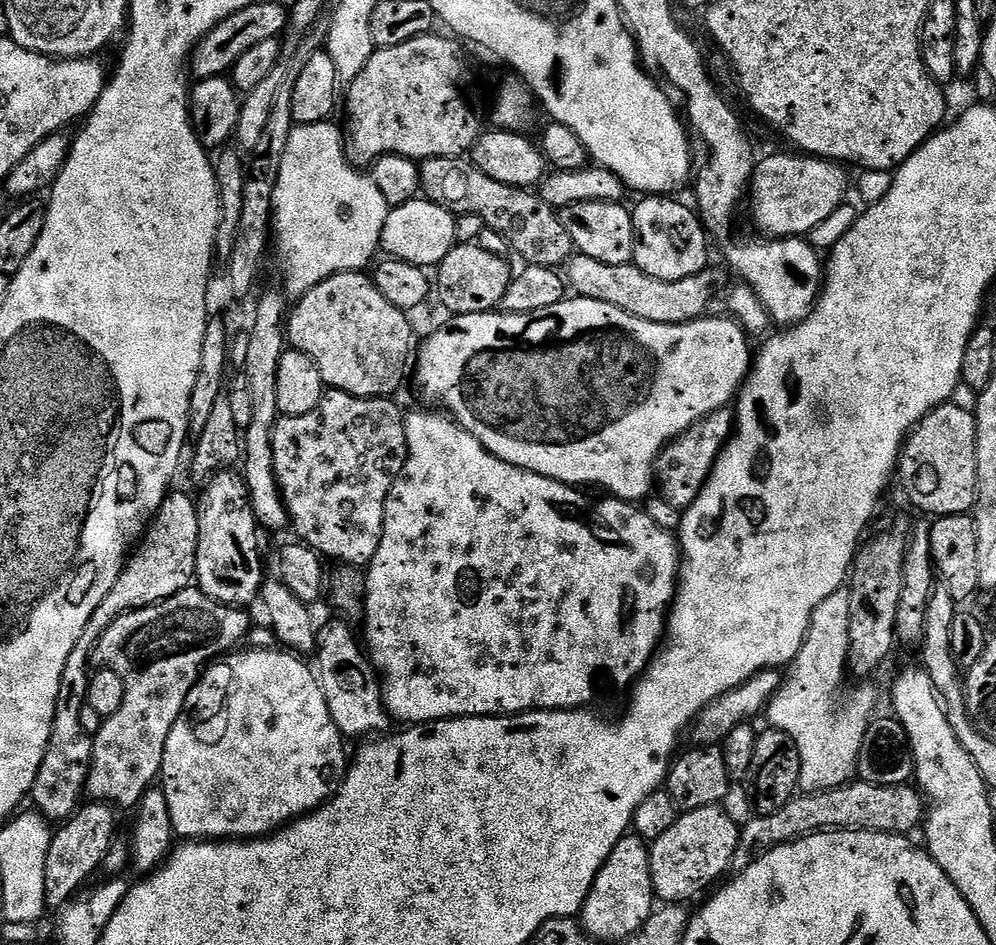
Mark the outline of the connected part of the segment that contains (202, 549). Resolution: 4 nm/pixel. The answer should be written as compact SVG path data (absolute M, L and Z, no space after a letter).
M225 470L207 481L207 484L203 488L205 488L205 490L201 496L198 496L198 507L196 510L196 513L198 514L198 554L196 555L195 583L198 585L200 591L204 592L210 598L214 598L214 602L222 602L223 604L230 605L232 608L247 609L249 607L248 604L257 603L260 588L266 579L266 573L264 573L264 560L260 557L260 535L262 535L262 532L256 523L256 515L254 514L252 503L250 502L248 487L244 485L243 475L241 475L239 471Z

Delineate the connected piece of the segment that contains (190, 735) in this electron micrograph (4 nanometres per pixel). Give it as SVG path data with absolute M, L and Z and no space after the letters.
M257 648L247 651L237 651L231 657L233 660L228 664L228 693L224 696L224 709L212 716L212 680L208 676L201 675L196 687L186 698L184 712L178 718L174 730L170 730L170 738L166 738L159 779L162 781L166 794L166 806L170 806L172 829L175 830L177 837L188 840L218 841L259 840L262 836L271 836L273 832L279 832L285 824L298 820L301 816L306 816L328 803L334 792L334 784L332 788L331 780L335 778L336 771L340 767L342 767L341 769L345 767L344 744L346 744L346 740L341 736L338 726L334 726L334 718L330 718L330 710L326 706L326 698L320 689L317 673L309 665L308 669L300 661L303 659L299 655L287 650Z

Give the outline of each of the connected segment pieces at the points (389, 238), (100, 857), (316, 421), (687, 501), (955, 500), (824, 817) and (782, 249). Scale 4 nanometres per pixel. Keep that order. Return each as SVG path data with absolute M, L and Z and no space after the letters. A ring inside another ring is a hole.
M423 198L397 204L389 211L386 226L382 226L380 248L388 251L385 253L391 259L410 262L425 270L435 269L458 243L456 222L457 217L450 210Z
M88 802L53 831L45 866L45 902L49 909L63 909L84 888L88 876L103 869L106 854L110 854L118 840L116 815L118 812L113 805Z
M335 390L325 391L322 402L310 410L310 414L301 416L280 416L276 422L276 428L272 431L272 449L274 450L274 472L280 483L280 493L284 499L284 505L288 511L291 531L296 531L301 541L319 552L321 557L332 559L332 562L352 564L358 569L367 569L372 563L374 554L378 554L378 546L382 538L382 526L384 525L384 503L394 486L394 482L402 474L404 463L408 457L408 443L406 442L406 430L404 429L405 413L400 413L397 401L383 396L355 396Z
M731 407L720 408L713 416L699 420L694 427L676 437L664 449L658 461L658 492L664 495L664 500L672 508L683 510L689 508L698 498L702 486L712 473L712 467L724 451L728 437L734 427L734 412Z
M954 403L939 404L908 434L900 453L898 480L904 483L904 492L916 508L929 512L929 517L962 516L976 506L978 486L978 458L976 457L975 412L967 412Z
M849 782L840 788L831 788L825 792L804 792L793 796L791 802L782 806L774 814L762 816L753 815L753 820L740 829L740 841L736 851L736 860L751 862L759 856L764 856L778 846L788 844L791 840L801 840L804 836L813 836L815 832L831 832L833 830L851 830L854 832L881 832L895 836L908 836L912 831L919 829L926 819L926 800L911 783L891 784L866 784L863 782Z
M757 238L736 240L724 248L728 264L739 278L756 292L768 315L780 326L801 324L812 313L812 306L820 297L825 265L819 251L804 238ZM821 258L821 260L820 260Z

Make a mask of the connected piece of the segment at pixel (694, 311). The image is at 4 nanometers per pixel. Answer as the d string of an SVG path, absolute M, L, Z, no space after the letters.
M579 254L568 261L566 271L567 287L575 295L618 306L618 310L646 322L663 324L684 324L687 320L701 319L712 301L717 299L716 291L720 288L720 276L713 270L696 272L680 281L660 281L637 268L635 263L610 266L606 262L598 262L598 258Z

